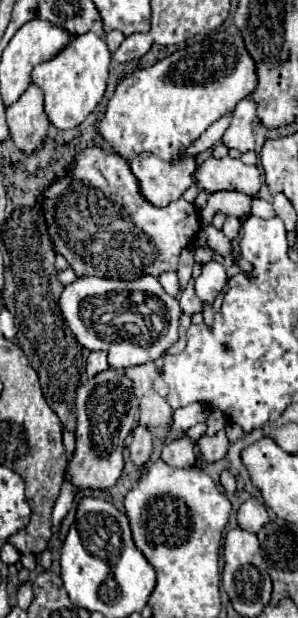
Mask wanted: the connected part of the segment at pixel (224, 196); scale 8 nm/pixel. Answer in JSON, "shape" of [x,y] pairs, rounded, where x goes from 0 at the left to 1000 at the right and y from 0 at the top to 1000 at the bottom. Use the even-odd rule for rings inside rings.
{"shape":[[[799,307],[718,311],[698,317],[698,333],[685,340],[671,340],[678,366],[698,366],[725,343],[752,343],[758,350],[792,350],[792,353],[832,350],[839,346],[839,327],[846,327],[846,320],[832,314],[799,311]]]}

